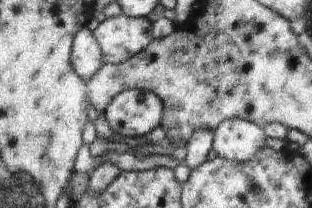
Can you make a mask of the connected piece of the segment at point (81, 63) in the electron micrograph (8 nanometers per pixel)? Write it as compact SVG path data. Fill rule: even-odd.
M84 27L73 38L70 62L82 80L90 80L105 63L98 41L93 32Z

